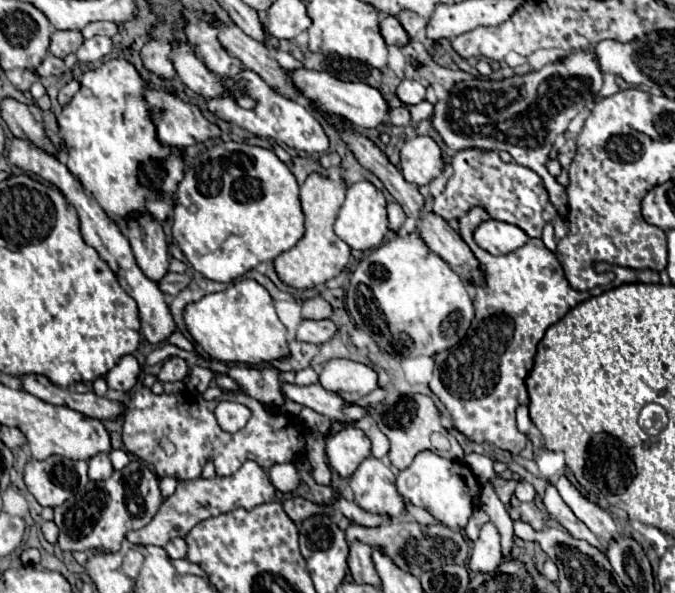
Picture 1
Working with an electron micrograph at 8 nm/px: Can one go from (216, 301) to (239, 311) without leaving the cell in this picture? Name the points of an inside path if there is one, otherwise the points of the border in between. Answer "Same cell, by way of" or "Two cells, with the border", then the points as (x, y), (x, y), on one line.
Same cell, by way of (228, 302)

